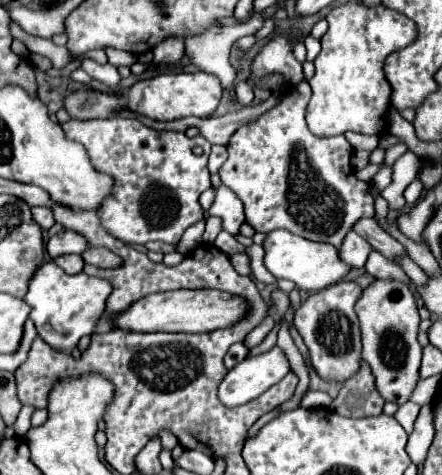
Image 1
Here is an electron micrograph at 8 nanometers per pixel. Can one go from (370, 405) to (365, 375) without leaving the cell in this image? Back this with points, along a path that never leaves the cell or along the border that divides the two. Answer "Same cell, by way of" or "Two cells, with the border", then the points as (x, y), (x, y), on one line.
Same cell, by way of (361, 391)

